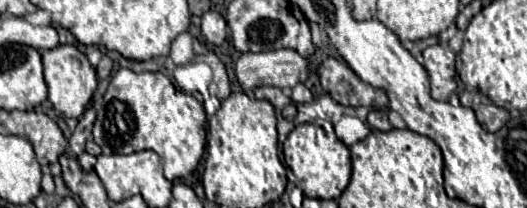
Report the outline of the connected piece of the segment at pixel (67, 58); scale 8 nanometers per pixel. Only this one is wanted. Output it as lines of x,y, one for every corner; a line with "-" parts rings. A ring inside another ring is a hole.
59,45
57,49
43,51
41,57
43,57
45,83
49,87
49,101
53,109
59,111
63,117
79,117
97,89
95,69
87,61
87,57
73,45

